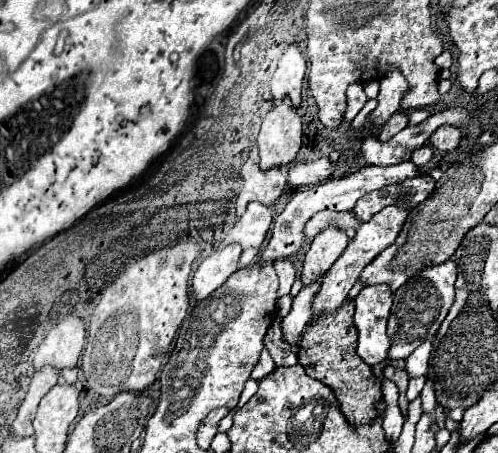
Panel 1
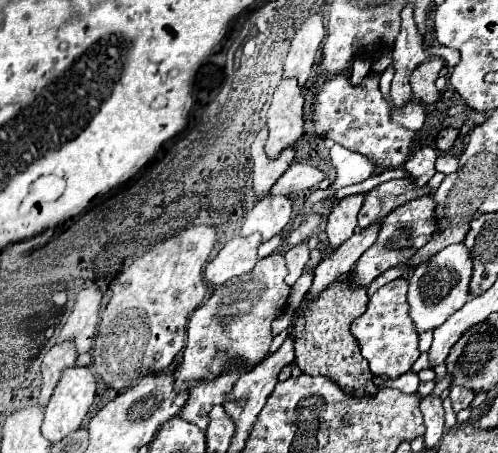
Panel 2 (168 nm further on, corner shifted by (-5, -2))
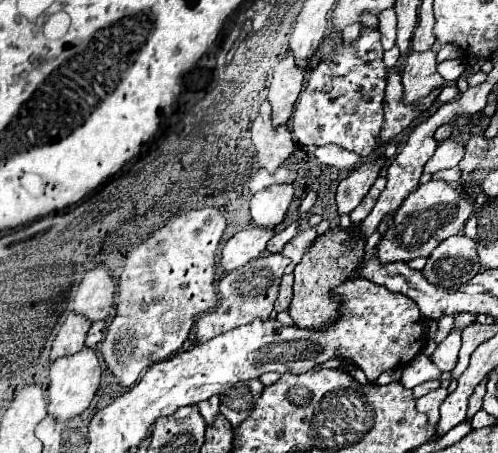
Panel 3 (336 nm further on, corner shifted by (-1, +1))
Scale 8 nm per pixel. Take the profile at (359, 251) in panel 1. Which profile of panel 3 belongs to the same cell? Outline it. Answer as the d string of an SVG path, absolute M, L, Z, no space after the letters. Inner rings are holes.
M430 180L426 184L420 184L404 202L402 206L396 210L394 220L390 224L390 232L386 232L386 236L380 240L378 244L378 260L382 260L382 264L386 262L410 262L418 256L430 256L430 252L446 238L460 234L464 230L466 220L472 216L476 200L460 194L460 190L456 186L450 186L446 182L436 182Z

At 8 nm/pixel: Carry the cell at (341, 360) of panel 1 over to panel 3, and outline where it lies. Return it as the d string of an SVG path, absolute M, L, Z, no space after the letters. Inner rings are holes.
M350 224L350 228L342 230L336 226L330 228L322 236L310 244L310 252L302 256L300 264L294 268L294 300L290 304L290 316L294 318L294 324L300 328L328 328L334 320L334 314L338 314L338 304L332 298L332 290L346 282L354 268L362 264L364 258L364 238L358 236L352 238L356 232L356 224ZM330 304L330 306L328 306Z

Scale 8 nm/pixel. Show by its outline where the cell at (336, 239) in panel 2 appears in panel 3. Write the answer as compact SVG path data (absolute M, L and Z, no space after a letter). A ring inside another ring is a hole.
M384 156L364 162L356 170L352 170L348 178L344 178L338 184L338 192L336 192L338 214L350 214L360 204L360 200L372 188L374 180L380 176L380 170L384 164L386 164Z

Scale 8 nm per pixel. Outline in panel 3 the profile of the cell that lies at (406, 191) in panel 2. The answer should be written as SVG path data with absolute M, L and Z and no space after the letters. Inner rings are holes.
M380 176L380 178L374 182L374 186L370 188L370 192L362 198L362 202L360 202L352 212L350 212L350 220L352 220L354 224L360 224L360 222L370 214L374 202L378 200L378 194L384 190L384 186L386 186L386 178Z

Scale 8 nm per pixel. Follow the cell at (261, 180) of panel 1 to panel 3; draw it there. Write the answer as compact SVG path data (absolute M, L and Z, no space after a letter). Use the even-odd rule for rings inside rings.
M264 102L252 124L252 142L258 150L260 166L274 172L294 150L294 142L288 126L274 128L270 104Z

